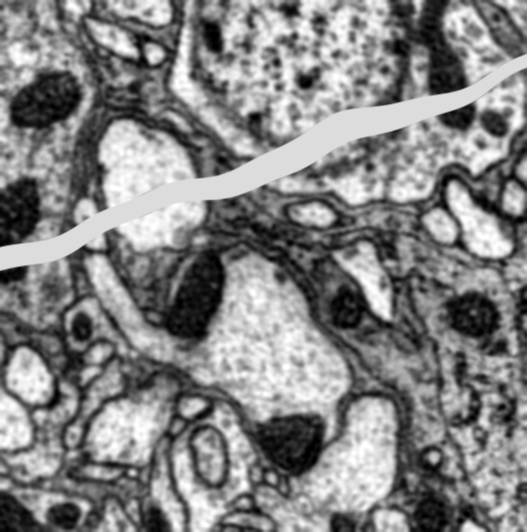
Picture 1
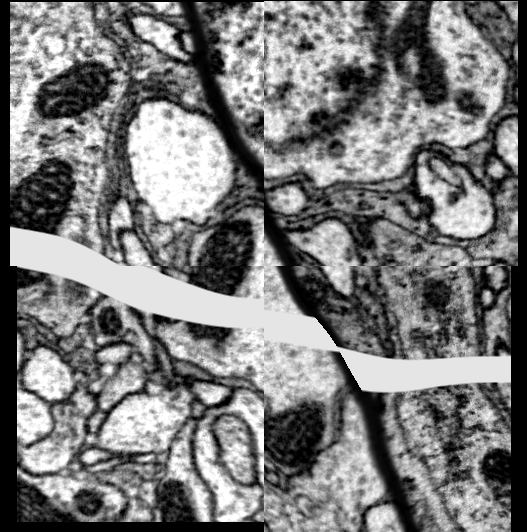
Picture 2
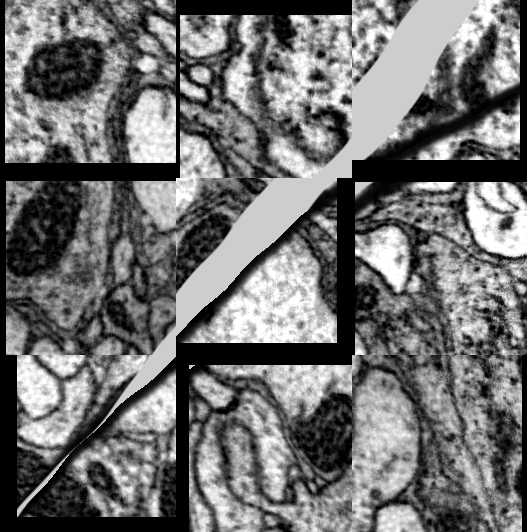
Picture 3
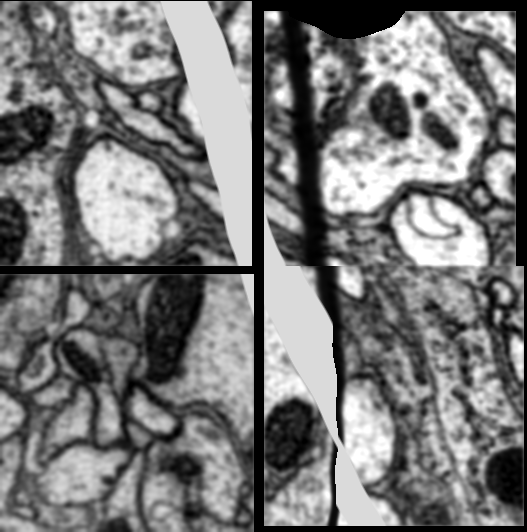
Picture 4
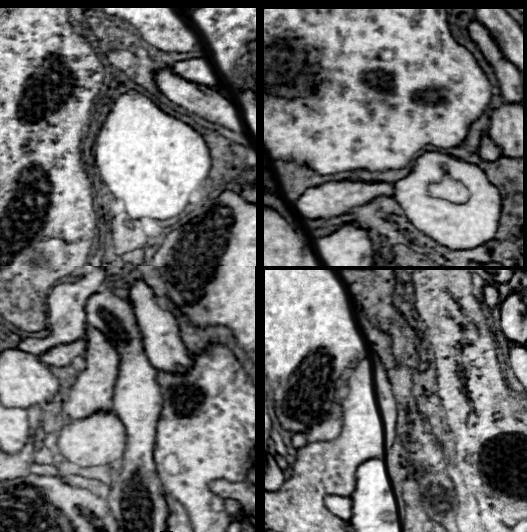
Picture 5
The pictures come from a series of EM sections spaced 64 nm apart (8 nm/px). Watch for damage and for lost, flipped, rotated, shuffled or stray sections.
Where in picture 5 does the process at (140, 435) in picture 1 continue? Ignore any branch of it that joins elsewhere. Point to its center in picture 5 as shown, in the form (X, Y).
(98, 441)

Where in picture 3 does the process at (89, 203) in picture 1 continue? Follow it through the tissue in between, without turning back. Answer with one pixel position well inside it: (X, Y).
(123, 256)

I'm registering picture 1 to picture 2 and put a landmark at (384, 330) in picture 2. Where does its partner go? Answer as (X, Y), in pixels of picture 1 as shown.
(424, 348)

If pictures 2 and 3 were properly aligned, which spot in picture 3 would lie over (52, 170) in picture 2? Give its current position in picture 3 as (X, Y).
(59, 185)

